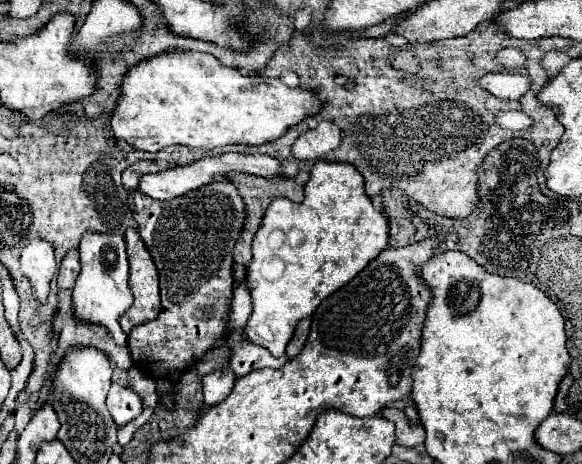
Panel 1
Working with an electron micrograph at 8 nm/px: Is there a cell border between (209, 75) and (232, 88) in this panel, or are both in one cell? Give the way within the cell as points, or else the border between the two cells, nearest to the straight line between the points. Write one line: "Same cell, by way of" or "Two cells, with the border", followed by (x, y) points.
Same cell, by way of (219, 79)

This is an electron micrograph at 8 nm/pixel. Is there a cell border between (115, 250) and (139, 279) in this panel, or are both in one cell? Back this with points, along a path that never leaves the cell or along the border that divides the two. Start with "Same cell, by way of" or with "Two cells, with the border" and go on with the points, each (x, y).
Two cells, with the border (124, 236), (130, 266), (129, 284), (133, 293), (132, 306), (124, 313), (123, 317), (120, 317), (120, 325), (127, 334)

